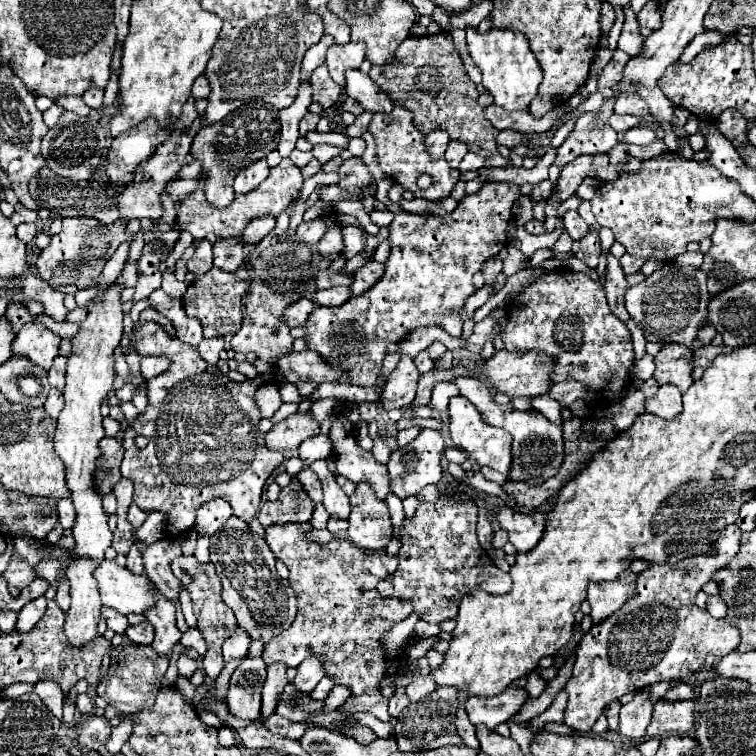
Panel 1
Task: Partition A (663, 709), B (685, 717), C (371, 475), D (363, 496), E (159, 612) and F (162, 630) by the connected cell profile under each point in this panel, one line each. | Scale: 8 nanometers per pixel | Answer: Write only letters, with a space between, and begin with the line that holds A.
A B
C
D
E F

